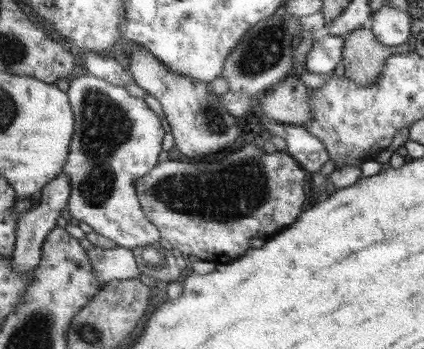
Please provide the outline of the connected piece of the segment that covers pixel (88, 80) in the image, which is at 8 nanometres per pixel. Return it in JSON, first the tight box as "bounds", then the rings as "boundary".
{"bounds":[64,71,164,250],"boundary":[[[88,71],[76,74],[68,83],[68,95],[72,95],[72,111],[75,112],[75,133],[72,137],[72,155],[64,163],[64,175],[71,183],[71,192],[67,203],[68,211],[78,221],[87,223],[94,233],[100,233],[114,241],[117,246],[129,250],[139,245],[156,243],[162,237],[160,230],[142,211],[136,195],[136,180],[146,175],[158,163],[162,151],[164,129],[160,117],[148,109],[146,102],[132,97],[124,87],[99,79]]]}

